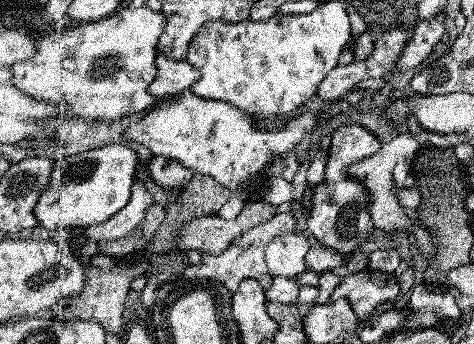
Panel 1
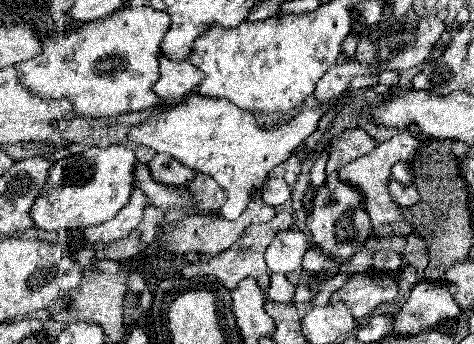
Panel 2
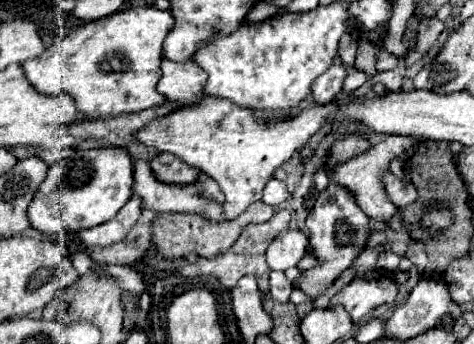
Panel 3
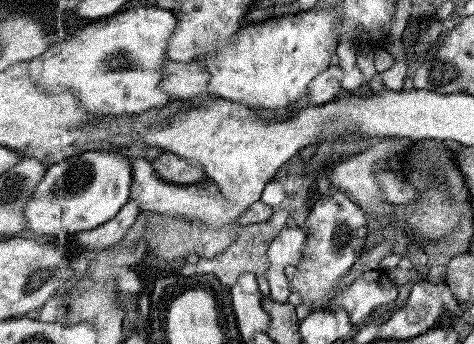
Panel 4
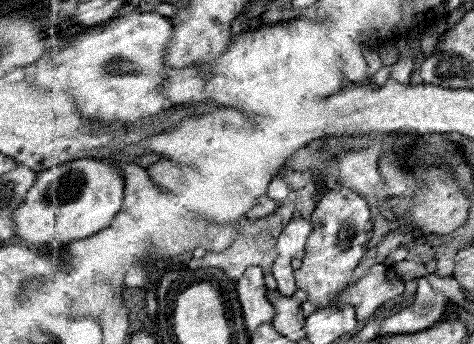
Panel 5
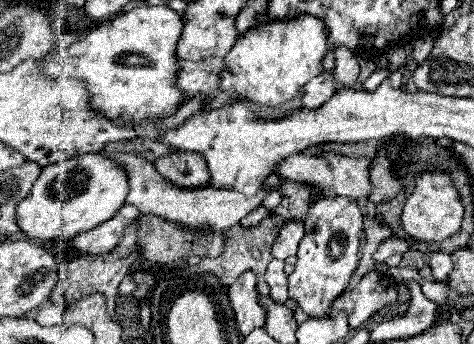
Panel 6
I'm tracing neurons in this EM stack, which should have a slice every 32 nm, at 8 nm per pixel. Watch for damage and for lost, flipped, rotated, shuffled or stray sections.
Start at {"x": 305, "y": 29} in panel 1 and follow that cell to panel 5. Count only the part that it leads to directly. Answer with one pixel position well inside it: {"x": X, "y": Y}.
{"x": 263, "y": 71}

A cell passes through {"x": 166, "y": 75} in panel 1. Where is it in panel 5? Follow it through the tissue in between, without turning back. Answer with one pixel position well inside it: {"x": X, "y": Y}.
{"x": 181, "y": 86}

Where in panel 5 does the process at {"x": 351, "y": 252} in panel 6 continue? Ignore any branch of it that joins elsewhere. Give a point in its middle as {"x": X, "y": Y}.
{"x": 342, "y": 224}

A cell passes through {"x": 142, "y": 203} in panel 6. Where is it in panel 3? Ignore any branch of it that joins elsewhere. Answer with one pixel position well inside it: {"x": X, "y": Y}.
{"x": 163, "y": 198}

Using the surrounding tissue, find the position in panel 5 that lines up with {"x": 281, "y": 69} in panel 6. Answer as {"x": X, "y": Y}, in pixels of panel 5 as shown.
{"x": 275, "y": 76}

